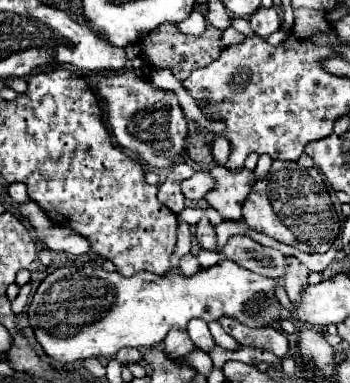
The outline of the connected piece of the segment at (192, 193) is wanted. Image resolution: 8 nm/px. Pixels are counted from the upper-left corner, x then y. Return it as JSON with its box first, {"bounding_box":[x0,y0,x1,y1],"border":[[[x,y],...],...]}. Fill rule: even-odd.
{"bounding_box":[182,171,216,199],"border":[[[196,171],[190,179],[182,181],[182,193],[186,199],[202,199],[208,191],[212,191],[216,187],[214,177],[210,175],[210,171]]]}

